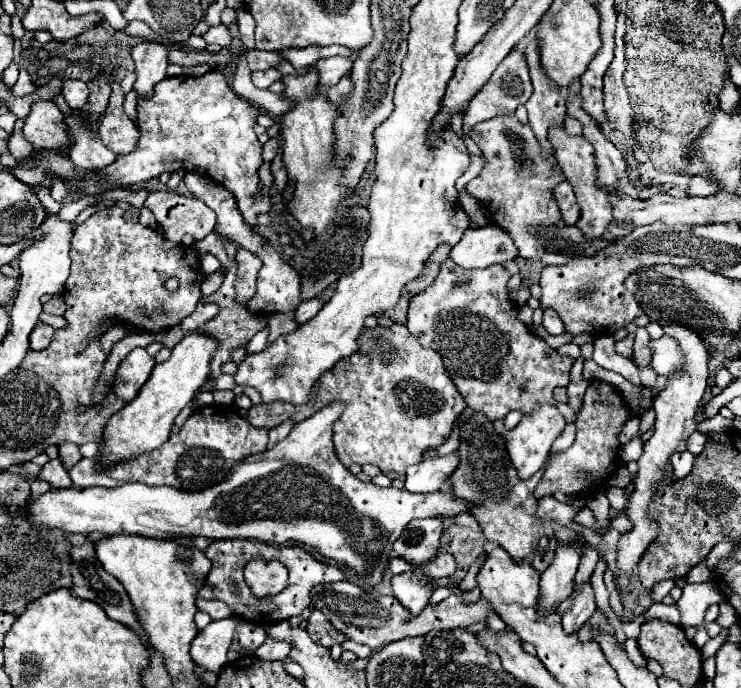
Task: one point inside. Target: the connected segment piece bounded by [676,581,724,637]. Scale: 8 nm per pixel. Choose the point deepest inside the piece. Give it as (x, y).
(695, 599)

